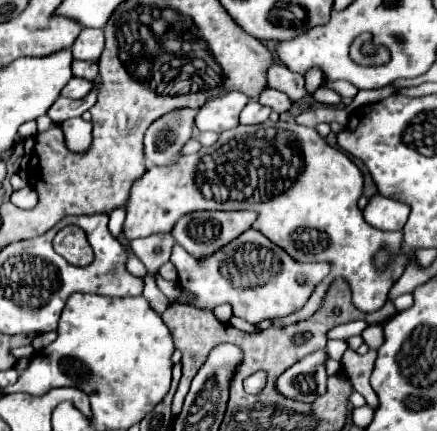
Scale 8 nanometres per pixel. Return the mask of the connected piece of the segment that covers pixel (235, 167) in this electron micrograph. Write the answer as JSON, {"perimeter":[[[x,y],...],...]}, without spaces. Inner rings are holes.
{"perimeter":[[[266,121],[260,125],[238,125],[236,129],[224,131],[220,139],[212,147],[202,147],[194,155],[182,155],[170,167],[150,167],[134,185],[128,201],[128,213],[124,223],[126,239],[148,237],[152,233],[170,233],[178,221],[178,217],[194,211],[256,211],[258,219],[254,221],[254,229],[264,233],[272,243],[284,247],[288,255],[296,261],[332,261],[334,269],[330,275],[316,287],[308,303],[284,317],[276,319],[278,325],[290,325],[300,319],[308,319],[314,309],[322,305],[324,289],[332,283],[334,277],[344,277],[352,289],[352,303],[360,311],[376,311],[386,299],[390,287],[398,281],[404,272],[406,257],[402,257],[402,231],[378,231],[364,221],[362,211],[358,209],[358,199],[362,195],[362,173],[360,169],[340,151],[330,147],[316,129],[302,127],[286,121]],[[387,249],[392,260],[384,272],[378,271],[374,265],[374,253]]]}

